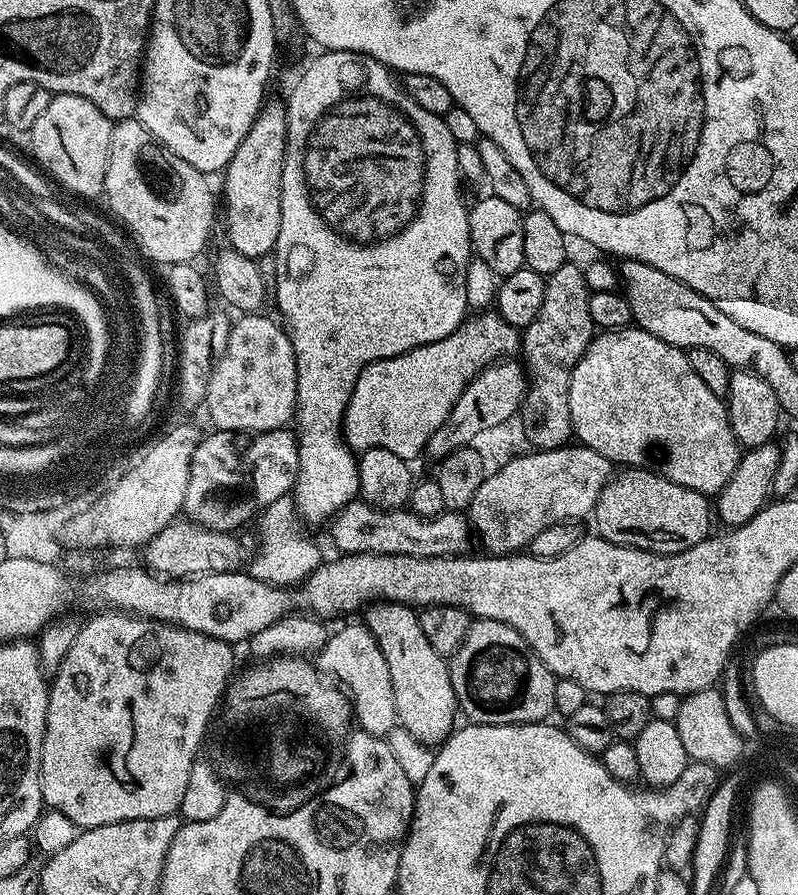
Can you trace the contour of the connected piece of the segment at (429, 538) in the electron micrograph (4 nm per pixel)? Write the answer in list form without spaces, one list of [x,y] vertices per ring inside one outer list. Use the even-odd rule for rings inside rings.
[[[357,498],[344,505],[330,521],[332,540],[344,554],[373,552],[383,556],[452,556],[470,536],[470,521],[463,511],[446,510],[440,516],[420,516],[407,507],[376,508]]]

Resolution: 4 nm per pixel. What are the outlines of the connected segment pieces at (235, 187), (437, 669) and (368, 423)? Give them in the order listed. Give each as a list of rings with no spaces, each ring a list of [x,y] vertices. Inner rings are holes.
[[[265,103],[222,173],[222,204],[228,207],[227,243],[250,260],[259,261],[260,256],[267,252],[269,255],[278,242],[278,226],[282,222],[282,166],[287,121],[288,109],[283,103]]]
[[[391,600],[372,602],[362,623],[378,642],[382,658],[386,658],[386,670],[390,670],[390,682],[394,686],[394,706],[399,727],[429,746],[439,745],[453,731],[458,705],[448,673],[449,661],[430,646],[426,634],[422,634],[422,622],[417,609],[406,604],[394,604]]]
[[[488,310],[477,320],[465,319],[459,330],[433,344],[422,344],[419,348],[411,348],[401,356],[376,360],[360,370],[358,382],[350,394],[350,402],[344,407],[342,435],[345,444],[353,453],[359,454],[371,448],[391,450],[398,458],[412,462],[419,452],[427,449],[430,438],[442,422],[450,414],[454,402],[466,390],[472,379],[497,360],[507,357],[508,350],[518,344],[517,329],[511,328],[495,311]]]

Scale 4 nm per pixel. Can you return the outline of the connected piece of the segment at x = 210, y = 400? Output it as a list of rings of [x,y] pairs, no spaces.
[[[241,315],[240,321],[229,327],[226,350],[215,361],[208,383],[206,409],[219,431],[269,432],[285,427],[295,417],[298,374],[292,343],[283,327],[264,315]]]

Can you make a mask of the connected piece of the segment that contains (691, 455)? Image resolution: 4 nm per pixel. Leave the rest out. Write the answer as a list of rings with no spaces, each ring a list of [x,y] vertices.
[[[635,326],[604,330],[593,335],[591,342],[588,344],[588,349],[582,354],[582,358],[574,366],[574,370],[570,374],[568,405],[570,406],[573,437],[584,447],[590,450],[598,450],[598,454],[602,454],[616,466],[632,465],[638,468],[658,470],[660,475],[666,477],[670,482],[678,482],[678,486],[693,488],[696,492],[705,494],[720,492],[722,486],[726,486],[726,482],[730,482],[730,474],[734,474],[742,455],[741,445],[737,444],[736,435],[728,421],[728,410],[725,401],[721,397],[710,394],[710,390],[702,382],[702,378],[698,378],[698,374],[694,374],[694,369],[690,367],[688,361],[687,351],[670,346],[666,342],[662,342],[662,338],[654,338],[654,334]]]

